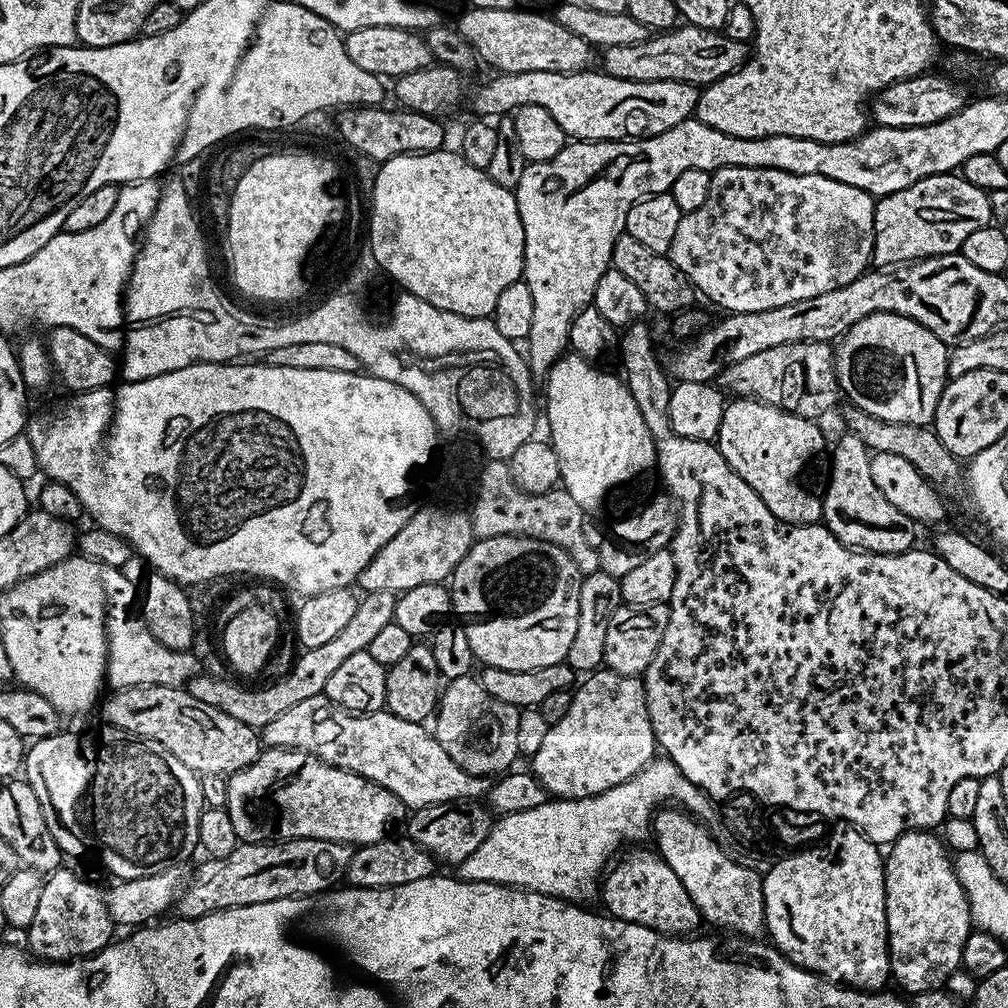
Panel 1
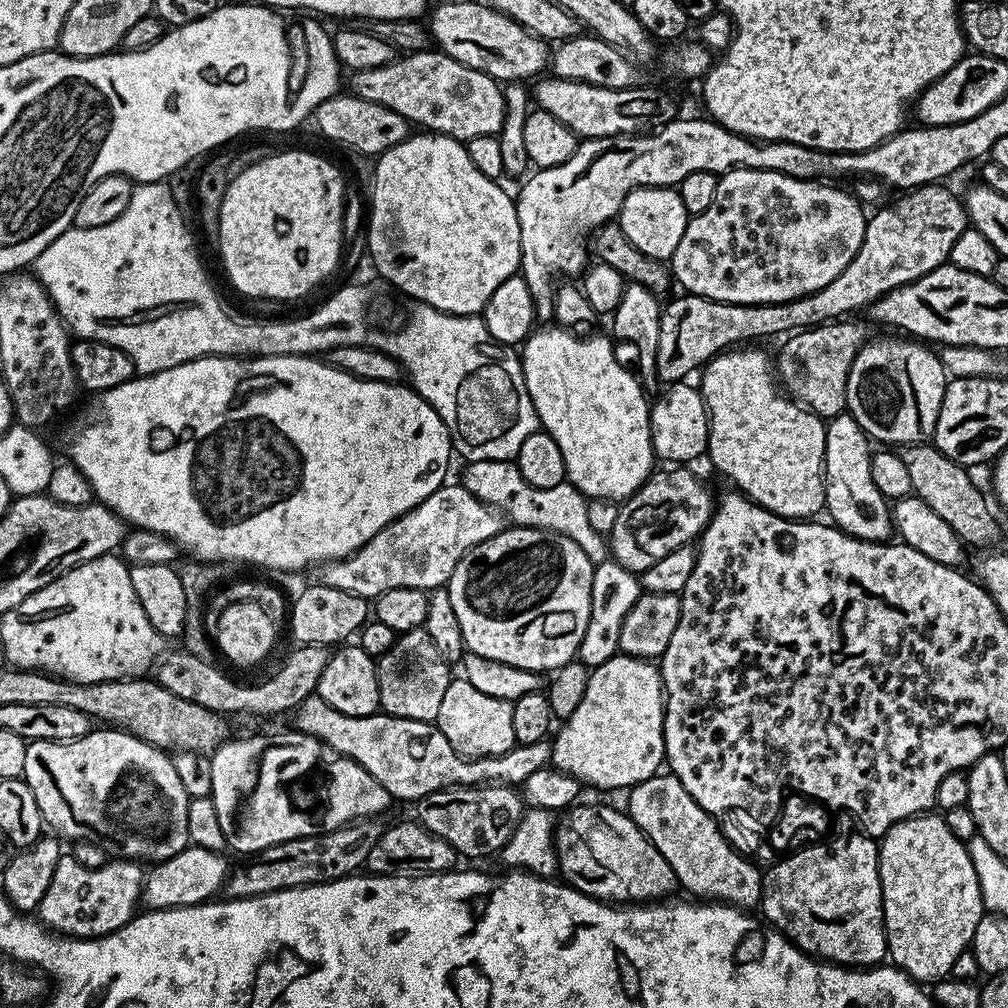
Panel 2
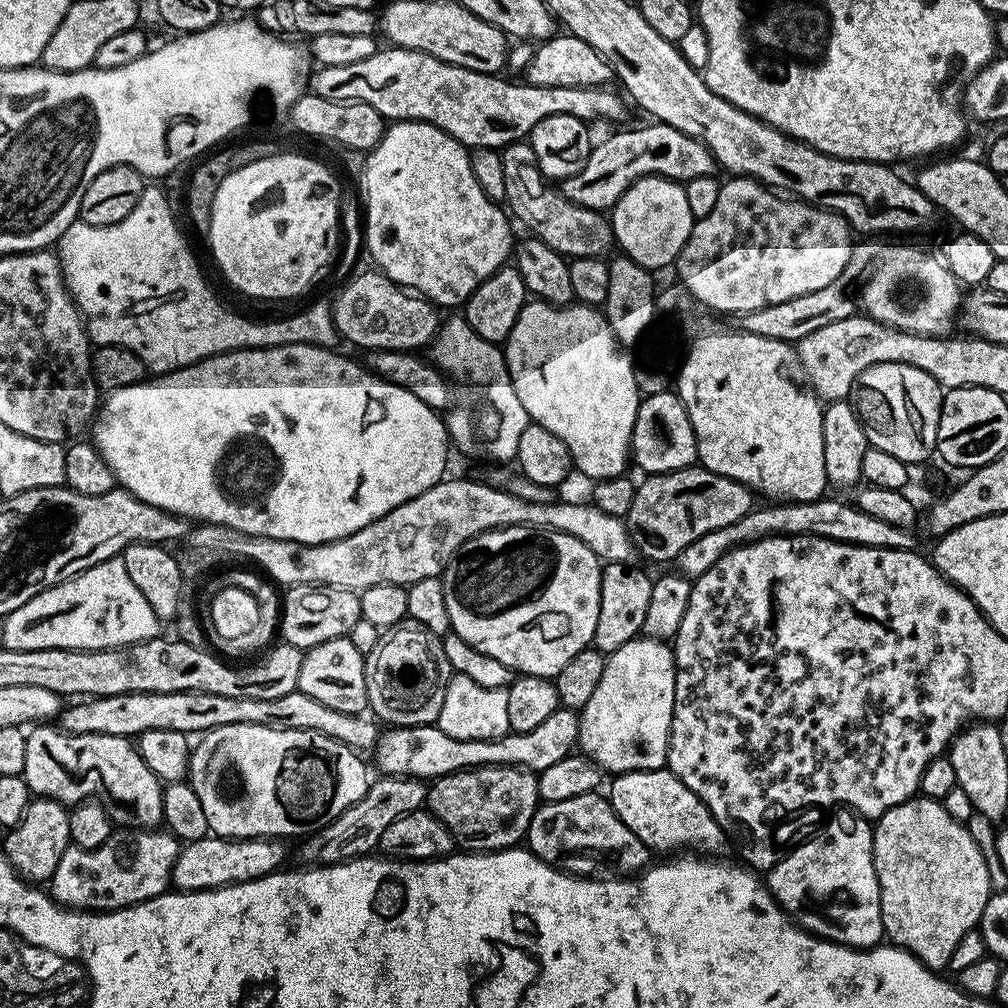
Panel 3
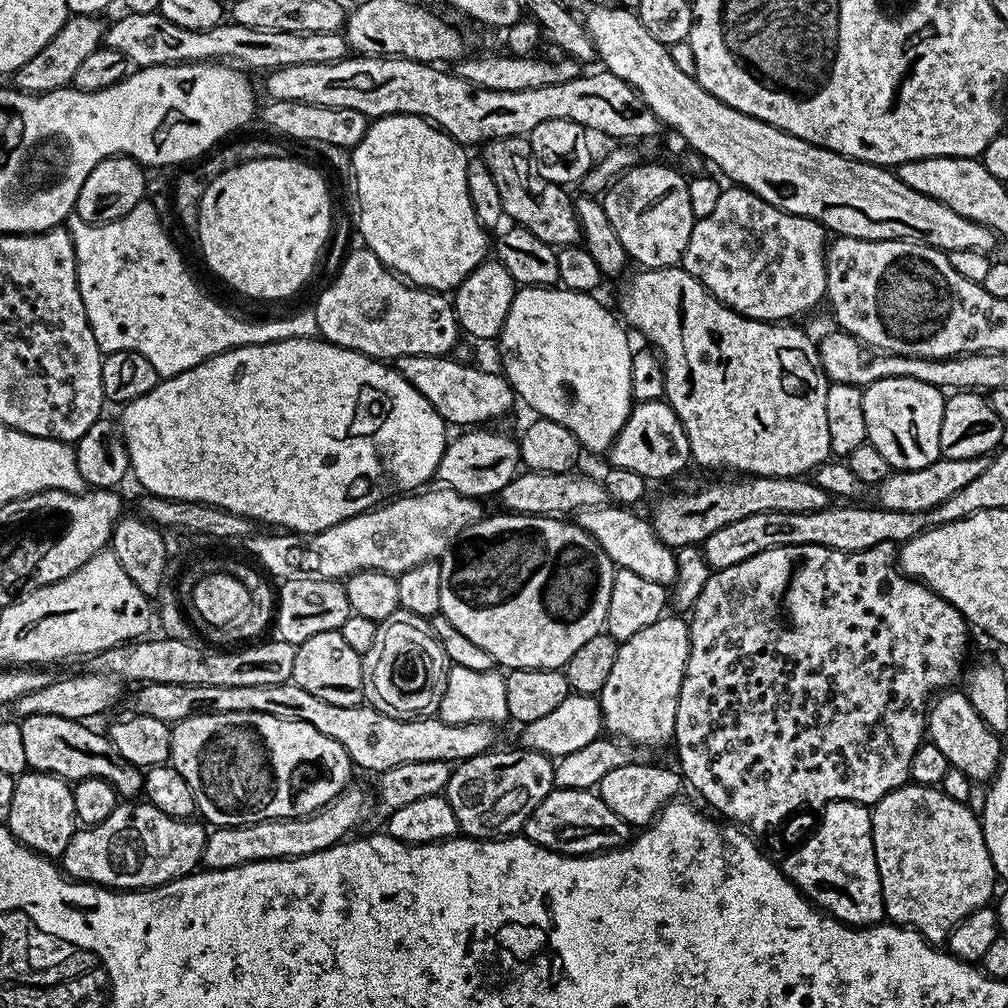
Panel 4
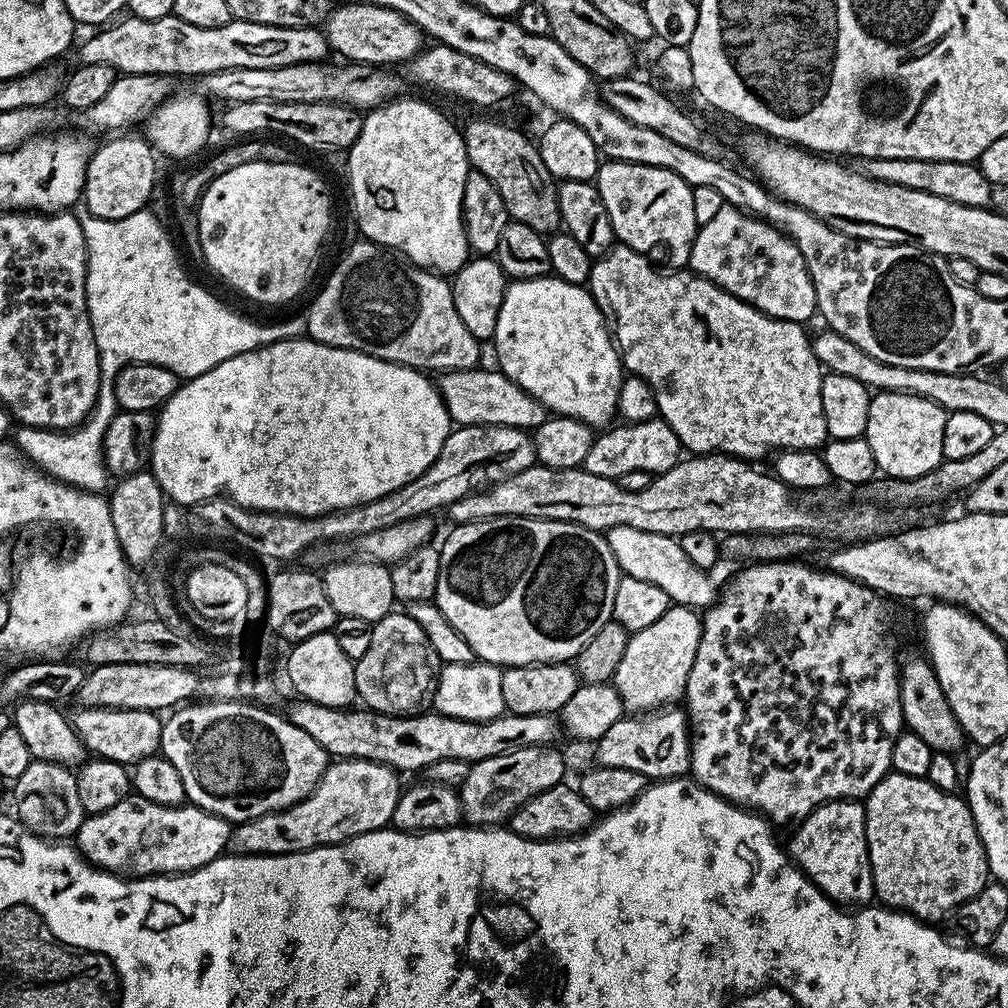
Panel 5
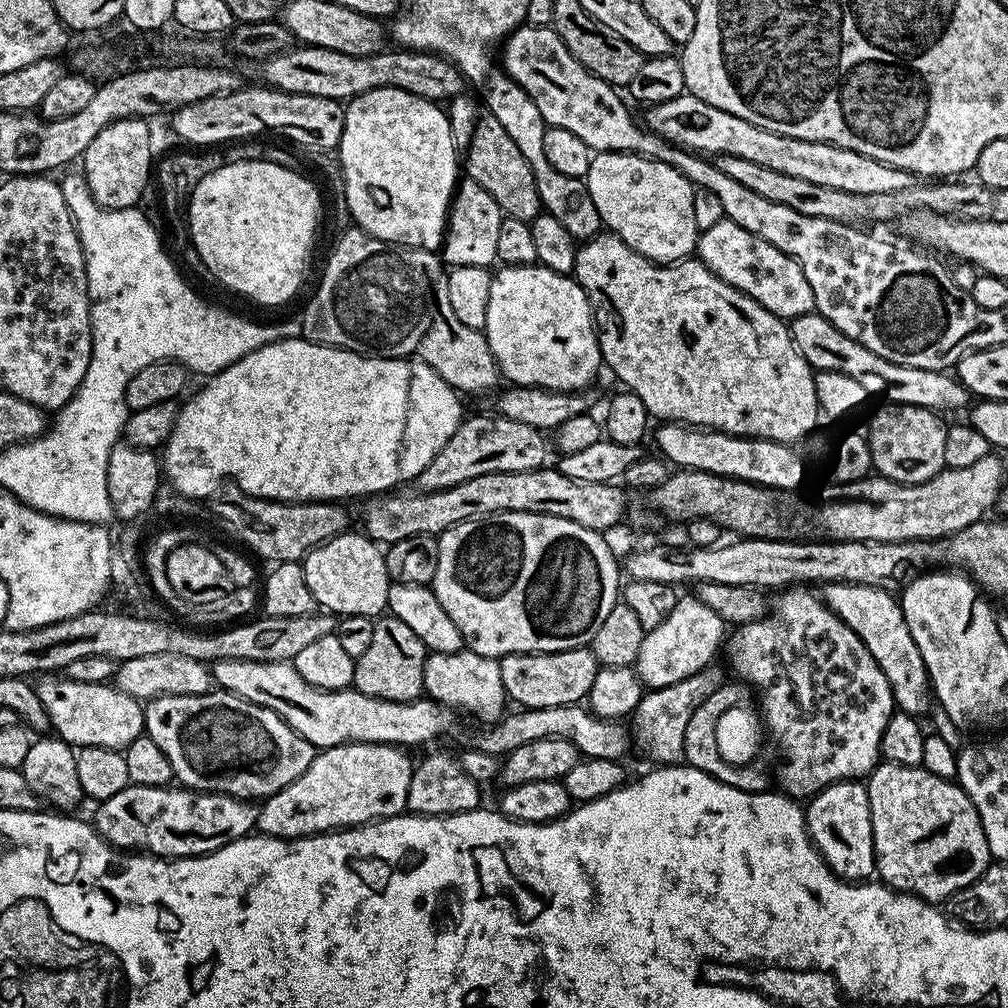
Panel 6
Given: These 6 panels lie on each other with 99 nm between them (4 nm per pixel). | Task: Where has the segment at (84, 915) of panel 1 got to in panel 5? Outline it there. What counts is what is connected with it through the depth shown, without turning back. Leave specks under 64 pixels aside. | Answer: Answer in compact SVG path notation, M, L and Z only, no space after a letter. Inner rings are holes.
M132 794L122 802L110 806L110 810L85 815L82 826L75 834L74 844L89 864L94 864L107 872L115 872L117 876L139 878L192 872L196 868L206 866L211 860L217 860L229 847L232 830L233 825L229 821L206 811L205 808L197 808L191 802L179 806L162 805Z

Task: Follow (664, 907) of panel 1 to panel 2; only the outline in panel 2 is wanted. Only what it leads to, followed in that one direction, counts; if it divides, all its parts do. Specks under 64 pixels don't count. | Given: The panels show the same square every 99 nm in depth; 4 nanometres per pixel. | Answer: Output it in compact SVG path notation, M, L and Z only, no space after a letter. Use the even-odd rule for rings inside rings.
M577 802L561 811L554 824L554 847L559 875L571 887L605 902L660 902L672 891L677 891L676 875L662 858L660 851L648 840L648 835L629 818L627 811L611 808L608 804Z

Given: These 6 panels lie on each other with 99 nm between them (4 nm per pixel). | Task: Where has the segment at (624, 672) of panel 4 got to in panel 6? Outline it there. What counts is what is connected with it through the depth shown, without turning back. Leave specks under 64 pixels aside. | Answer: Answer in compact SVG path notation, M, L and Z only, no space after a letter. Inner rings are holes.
M681 595L674 610L666 614L666 622L658 622L654 630L644 633L634 671L645 689L665 688L709 667L725 640L726 625L723 618L695 595Z

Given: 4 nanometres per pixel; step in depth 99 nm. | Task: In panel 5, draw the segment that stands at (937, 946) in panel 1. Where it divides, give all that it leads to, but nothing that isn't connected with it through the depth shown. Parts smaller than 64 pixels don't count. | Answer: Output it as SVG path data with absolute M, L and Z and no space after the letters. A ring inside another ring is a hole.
M891 771L887 776L882 778L882 782L878 782L878 786L874 786L872 791L868 793L863 801L864 817L866 818L866 842L868 843L868 853L870 854L870 862L872 863L872 877L874 878L874 886L876 887L875 899L881 905L895 908L902 912L910 912L917 920L925 922L940 922L944 915L955 913L956 907L962 902L966 902L970 898L974 898L974 894L978 894L990 882L990 873L988 871L988 855L984 849L982 838L976 829L976 823L972 817L972 812L968 808L967 799L961 798L959 795L951 792L943 792L938 786L934 786L927 778L923 776L907 776L904 772Z

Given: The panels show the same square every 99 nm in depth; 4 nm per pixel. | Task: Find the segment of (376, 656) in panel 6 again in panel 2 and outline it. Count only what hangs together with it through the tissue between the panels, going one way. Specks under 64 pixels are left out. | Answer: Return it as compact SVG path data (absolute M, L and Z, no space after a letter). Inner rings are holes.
M424 628L401 632L395 642L376 660L379 711L386 716L410 718L418 722L433 723L446 694L450 679L450 666L434 647L434 638Z

